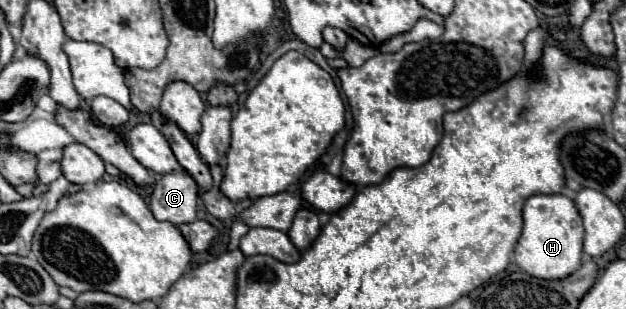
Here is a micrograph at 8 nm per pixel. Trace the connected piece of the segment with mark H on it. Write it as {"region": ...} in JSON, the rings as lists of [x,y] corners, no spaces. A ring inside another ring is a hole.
{"region":[[[563,194],[531,196],[523,206],[523,232],[515,246],[515,264],[541,280],[561,280],[581,266],[583,226],[573,200]]]}

